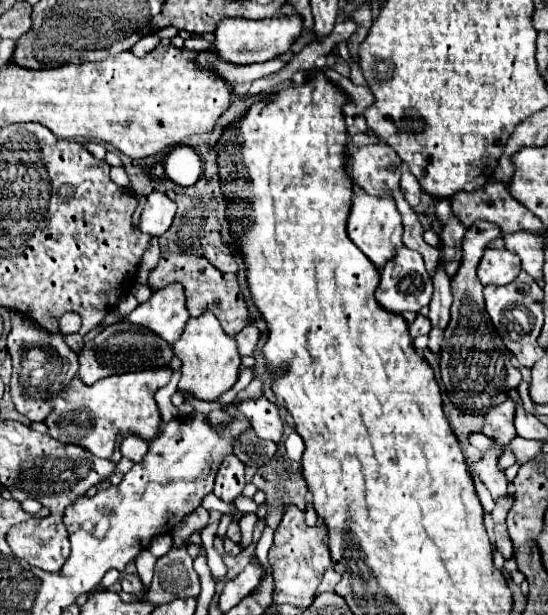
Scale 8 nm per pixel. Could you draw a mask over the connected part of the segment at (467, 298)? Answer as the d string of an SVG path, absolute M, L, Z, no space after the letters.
M479 221L479 223L473 223L463 237L461 265L457 269L457 275L451 279L451 293L453 293L451 323L445 329L445 339L443 339L441 357L439 357L441 379L449 399L453 401L457 409L473 415L485 415L489 407L495 407L507 399L509 389L521 383L521 373L519 369L513 367L511 353L507 353L507 347L497 335L493 323L489 323L489 315L483 303L483 285L477 283L477 275L469 275L469 273L475 273L475 265L481 261L485 247L499 233L501 229L495 223Z

